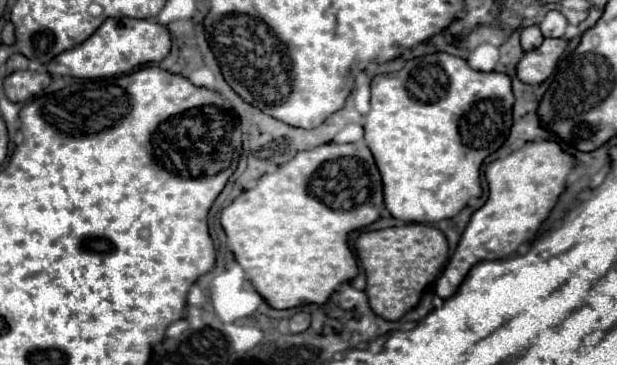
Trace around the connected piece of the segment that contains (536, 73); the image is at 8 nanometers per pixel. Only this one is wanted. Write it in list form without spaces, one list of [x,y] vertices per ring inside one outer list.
[[[544,39],[538,49],[526,51],[524,57],[516,65],[516,77],[522,83],[542,83],[548,79],[558,63],[558,57],[564,53],[564,39]]]

